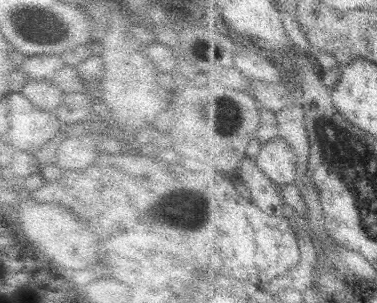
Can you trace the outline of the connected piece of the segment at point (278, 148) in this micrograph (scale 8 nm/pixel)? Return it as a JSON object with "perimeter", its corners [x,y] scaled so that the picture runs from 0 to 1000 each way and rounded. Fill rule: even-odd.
{"perimeter":[[[745,449],[695,479],[679,531],[743,614],[790,597],[796,518],[780,485]]]}

